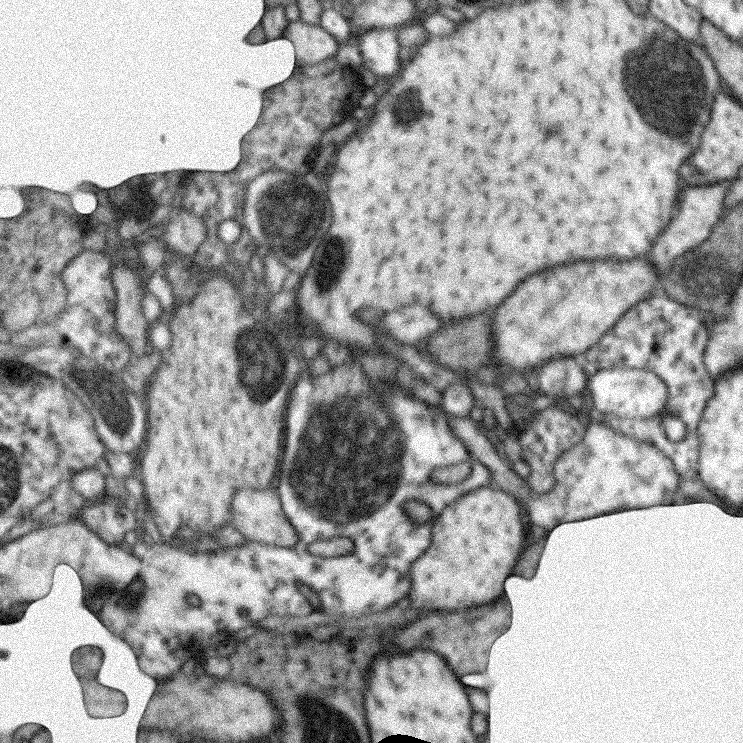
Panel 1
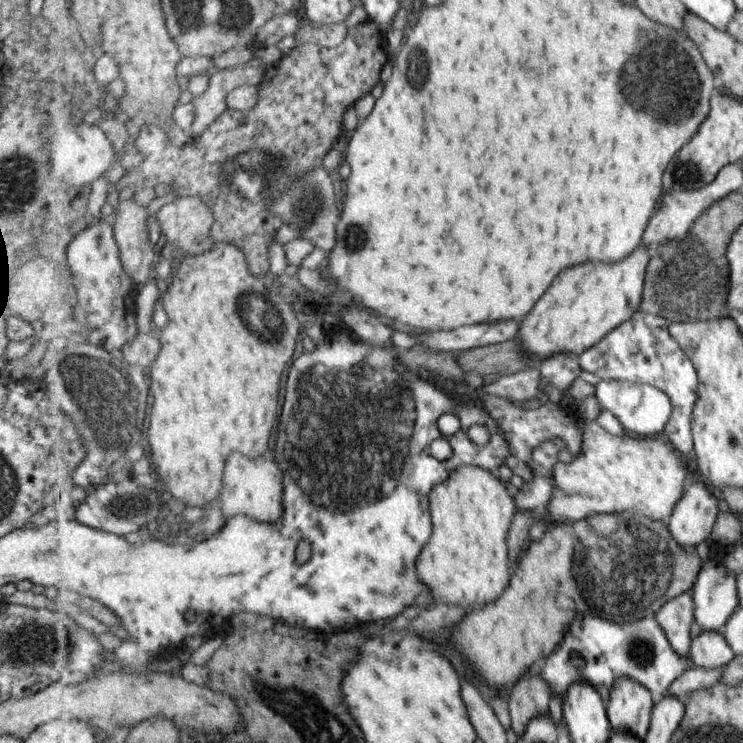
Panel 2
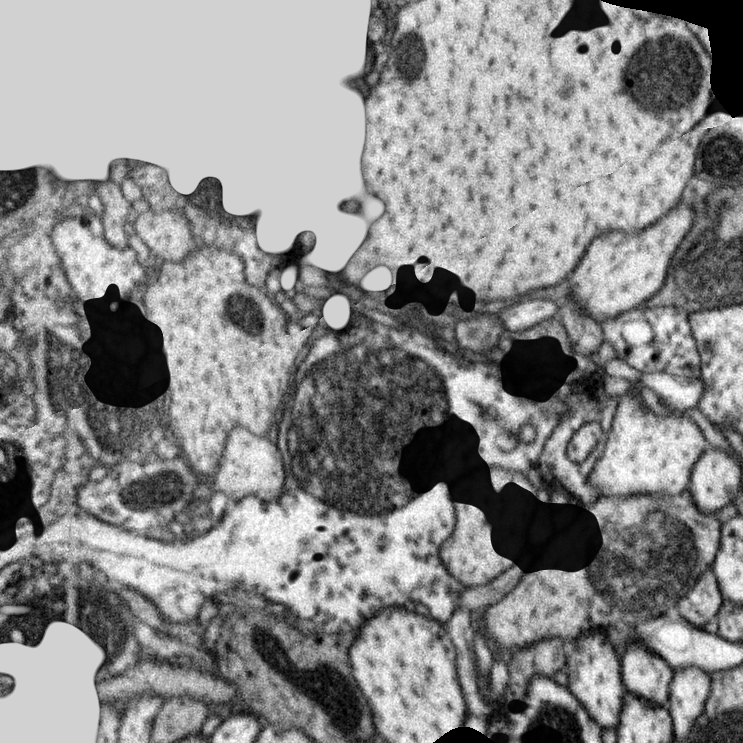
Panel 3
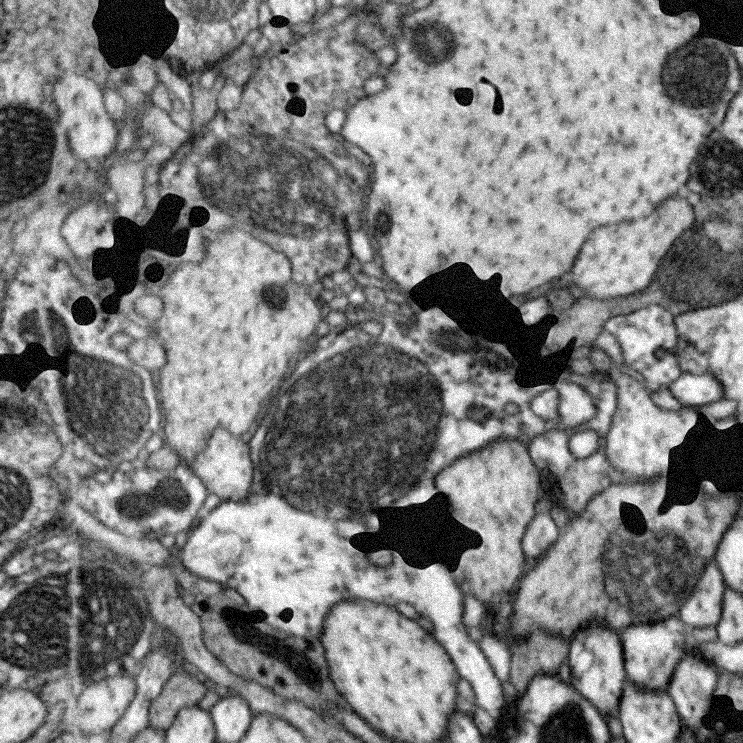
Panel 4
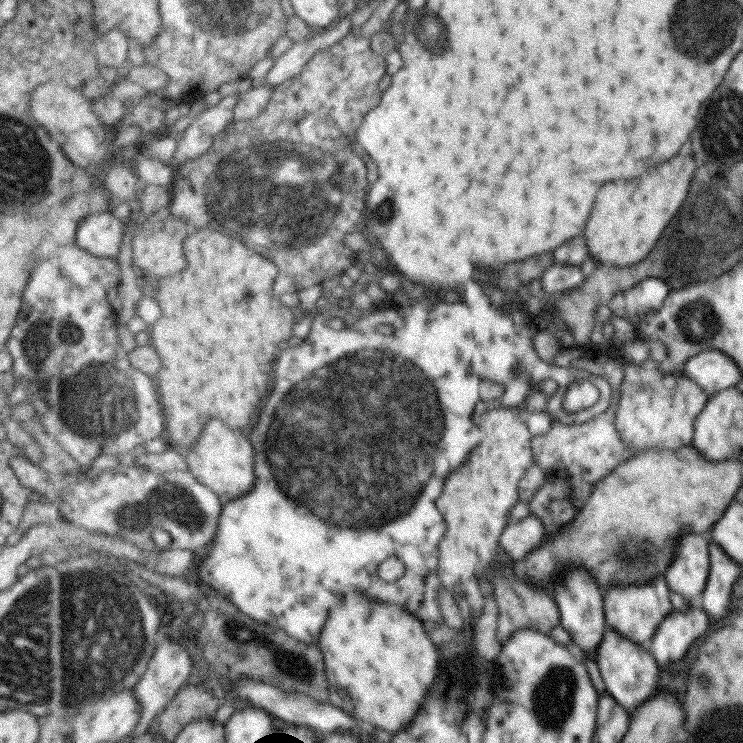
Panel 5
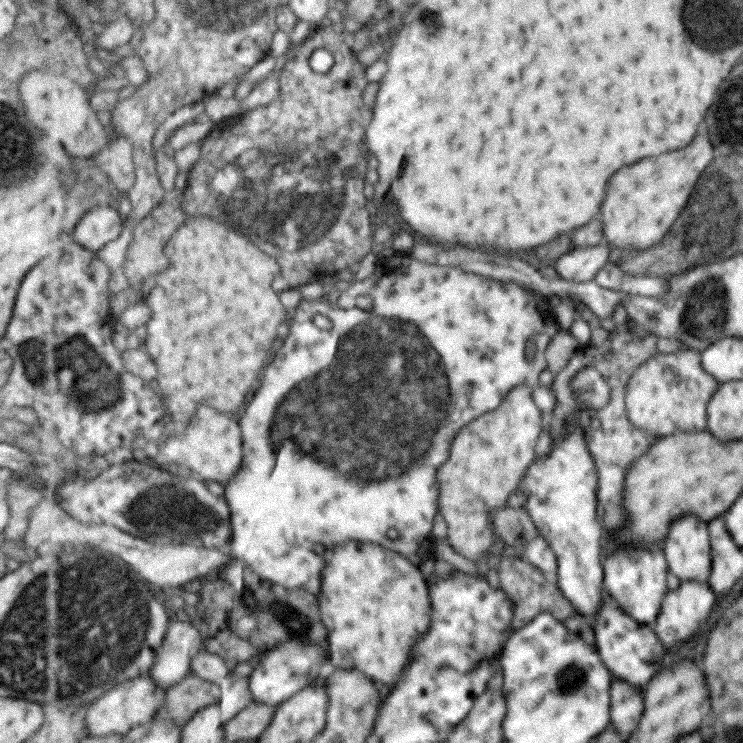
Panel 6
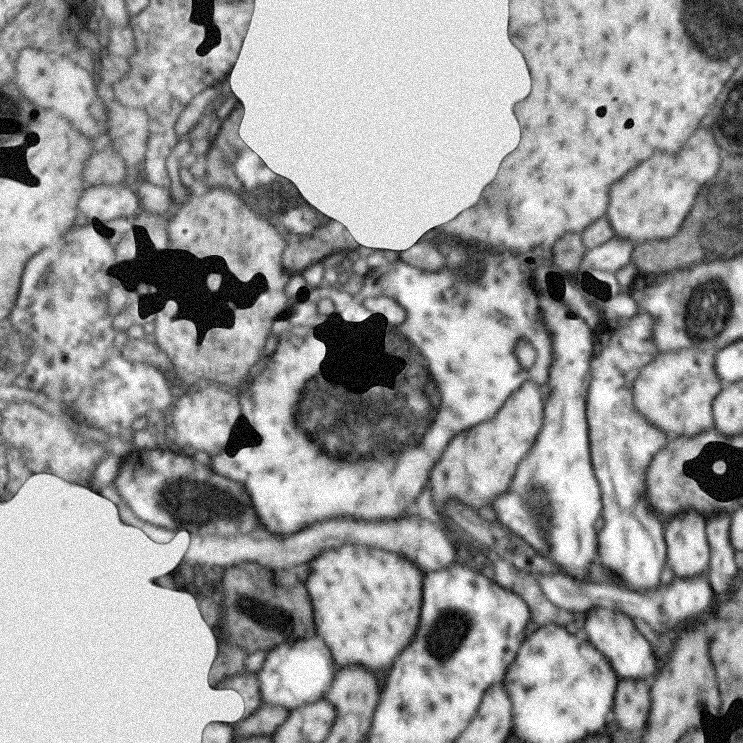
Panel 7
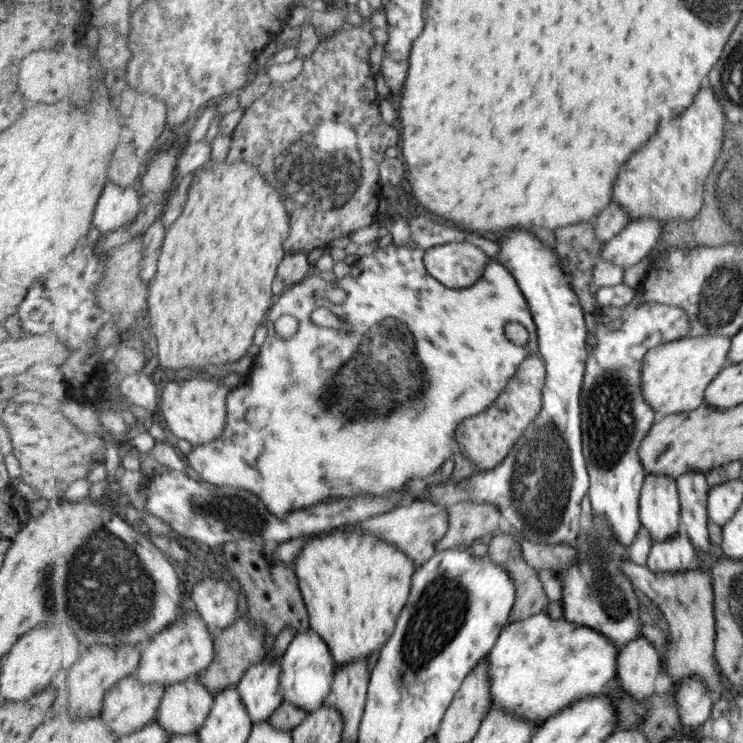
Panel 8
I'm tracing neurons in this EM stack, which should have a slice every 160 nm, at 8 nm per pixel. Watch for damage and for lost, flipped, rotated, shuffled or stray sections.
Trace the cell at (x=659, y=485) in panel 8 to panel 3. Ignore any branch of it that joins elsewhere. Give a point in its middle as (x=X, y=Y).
(x=703, y=603)

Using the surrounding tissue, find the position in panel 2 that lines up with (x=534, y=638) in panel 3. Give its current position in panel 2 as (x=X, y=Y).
(x=530, y=646)

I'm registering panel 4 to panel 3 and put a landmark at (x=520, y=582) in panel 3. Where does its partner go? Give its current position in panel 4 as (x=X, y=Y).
(x=520, y=594)

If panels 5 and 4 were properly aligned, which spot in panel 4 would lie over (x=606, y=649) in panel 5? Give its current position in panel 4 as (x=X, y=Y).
(x=623, y=671)

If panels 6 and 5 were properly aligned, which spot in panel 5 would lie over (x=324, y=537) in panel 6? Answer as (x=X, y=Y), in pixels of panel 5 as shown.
(x=319, y=566)

